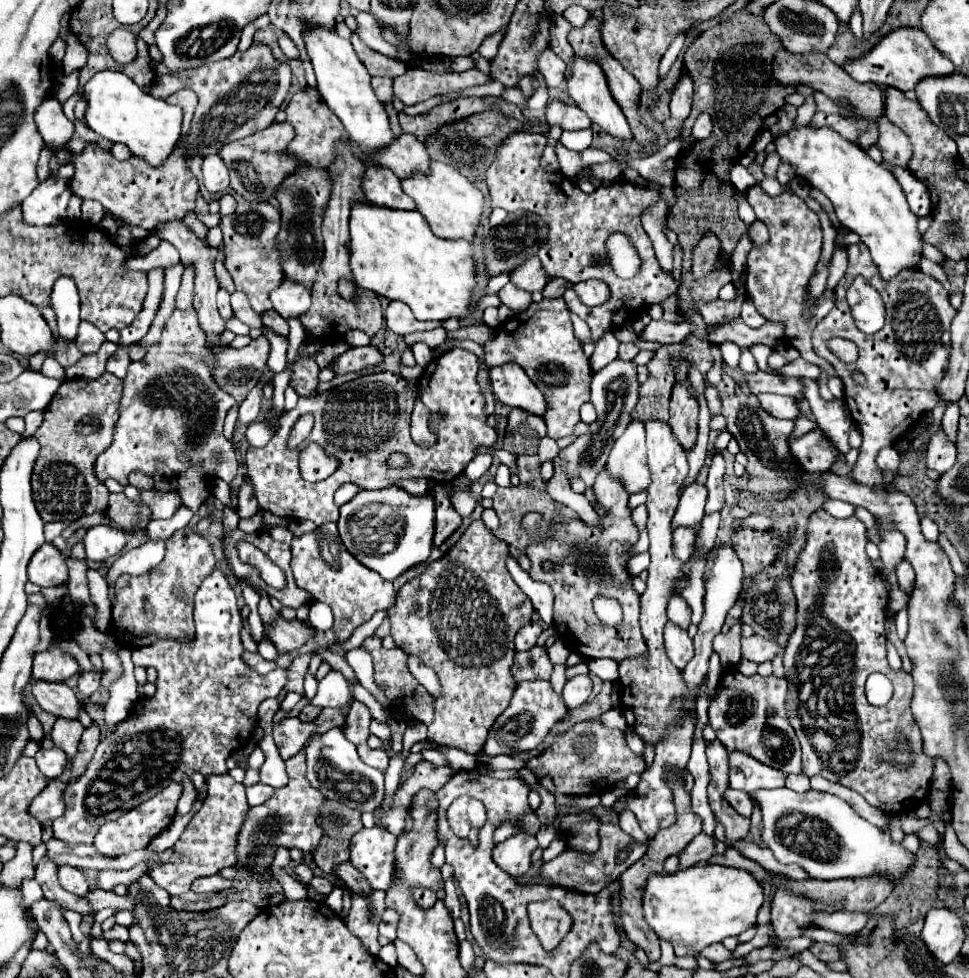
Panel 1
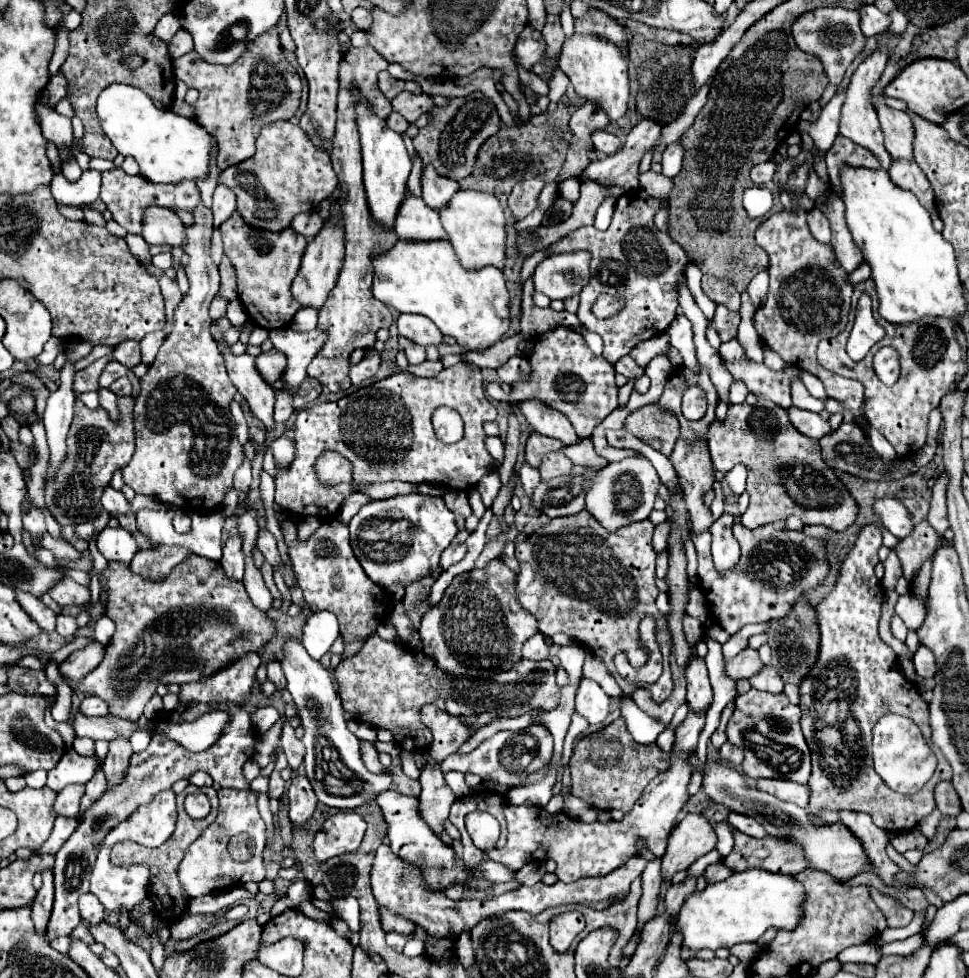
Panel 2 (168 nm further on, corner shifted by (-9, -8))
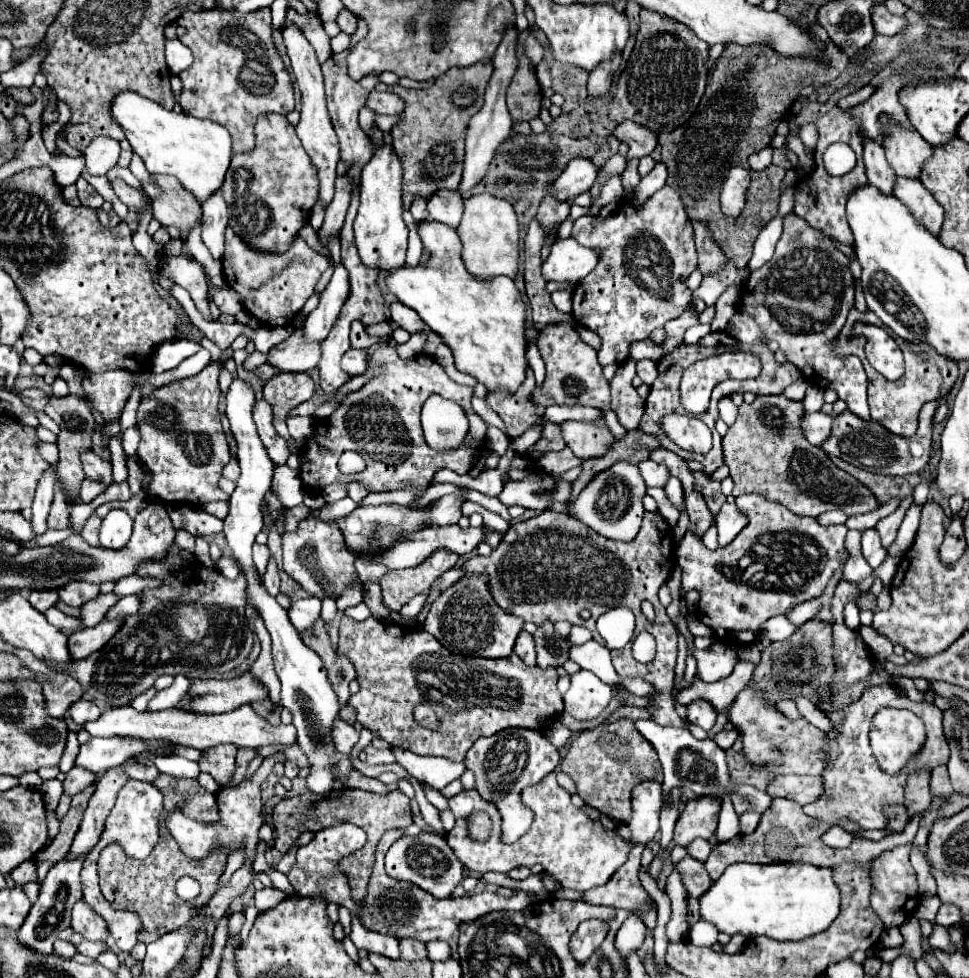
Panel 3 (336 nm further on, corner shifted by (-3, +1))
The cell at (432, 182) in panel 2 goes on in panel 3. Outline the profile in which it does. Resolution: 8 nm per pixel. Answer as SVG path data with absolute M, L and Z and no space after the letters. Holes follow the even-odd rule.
M446 192L444 194L434 194L428 200L428 214L430 220L442 222L450 228L458 228L462 220L462 210L464 210L464 198L456 192Z

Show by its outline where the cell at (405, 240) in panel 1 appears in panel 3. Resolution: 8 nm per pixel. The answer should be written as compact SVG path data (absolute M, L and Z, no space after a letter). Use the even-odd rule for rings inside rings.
M422 222L418 224L418 234L424 242L424 248L430 252L432 258L428 260L428 268L416 266L416 268L400 268L388 274L386 284L392 290L392 294L408 308L418 312L418 316L436 332L442 342L452 350L454 364L460 372L474 376L480 384L486 386L488 392L506 390L514 394L520 384L526 378L528 370L528 338L526 338L526 306L522 302L522 296L514 284L512 278L494 278L492 282L484 282L478 278L472 278L468 274L462 260L462 242L454 230L448 230L448 226L442 226L440 222Z

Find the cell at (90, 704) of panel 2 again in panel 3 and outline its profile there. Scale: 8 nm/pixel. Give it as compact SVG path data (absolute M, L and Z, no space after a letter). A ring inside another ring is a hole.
M80 700L80 702L72 704L68 712L70 712L70 718L72 718L76 724L80 724L80 726L84 726L84 724L90 722L90 720L98 720L98 716L102 714L100 708L98 708L94 702L90 702L90 700Z

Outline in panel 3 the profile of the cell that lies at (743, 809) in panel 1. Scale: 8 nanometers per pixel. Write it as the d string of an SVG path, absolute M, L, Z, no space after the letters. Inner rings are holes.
M746 812L740 816L740 830L742 834L752 834L756 830L756 826L760 824L762 814L760 812Z

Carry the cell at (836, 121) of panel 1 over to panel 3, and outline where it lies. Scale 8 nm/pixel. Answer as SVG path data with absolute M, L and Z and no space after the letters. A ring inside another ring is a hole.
M788 214L784 218L784 232L782 238L776 244L774 256L770 262L766 262L760 270L750 272L746 284L740 288L740 306L736 314L730 318L730 334L744 342L762 342L762 338L768 338L770 342L776 342L788 362L792 362L804 378L812 386L820 388L830 388L838 392L838 398L848 402L848 410L854 412L856 416L870 420L868 414L868 402L866 402L866 372L858 356L840 356L832 350L832 342L836 342L840 330L846 324L846 316L850 308L854 306L854 278L850 274L850 260L832 244L830 238L826 238L820 230L808 226L804 218L796 214Z

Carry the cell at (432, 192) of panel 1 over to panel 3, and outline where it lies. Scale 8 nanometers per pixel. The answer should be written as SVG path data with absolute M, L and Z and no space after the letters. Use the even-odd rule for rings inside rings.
M478 194L464 202L464 214L462 222L456 228L464 250L464 264L468 272L476 278L488 280L496 276L508 276L516 278L518 274L518 244L520 244L520 230L518 230L518 218L510 202L494 198L492 194Z

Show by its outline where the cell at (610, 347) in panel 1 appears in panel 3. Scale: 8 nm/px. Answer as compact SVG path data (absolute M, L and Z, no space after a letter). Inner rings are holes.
M640 360L640 362L638 362L638 376L642 378L642 382L644 382L646 386L652 386L652 382L654 382L656 376L658 376L656 362L654 362L654 360Z

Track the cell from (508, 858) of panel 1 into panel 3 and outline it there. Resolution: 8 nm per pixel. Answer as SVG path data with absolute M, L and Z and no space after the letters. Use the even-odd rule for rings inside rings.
M422 832L420 836L404 836L400 842L394 842L386 854L386 872L388 876L396 880L408 880L420 886L422 890L430 892L436 898L448 898L454 888L462 882L464 866L456 862L456 856L452 854L448 842L434 834L434 832Z

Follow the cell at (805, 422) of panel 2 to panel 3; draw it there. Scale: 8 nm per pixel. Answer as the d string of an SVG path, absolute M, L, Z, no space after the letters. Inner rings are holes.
M806 412L806 416L802 418L802 430L808 438L808 442L816 448L820 448L826 438L830 436L832 430L832 416L824 414L824 412Z

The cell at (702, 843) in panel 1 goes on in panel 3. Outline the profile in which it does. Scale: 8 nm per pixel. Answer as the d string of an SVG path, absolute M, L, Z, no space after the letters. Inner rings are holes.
M586 920L572 934L570 950L578 962L586 962L592 956L592 952L596 952L596 948L602 944L604 938L606 938L606 922Z

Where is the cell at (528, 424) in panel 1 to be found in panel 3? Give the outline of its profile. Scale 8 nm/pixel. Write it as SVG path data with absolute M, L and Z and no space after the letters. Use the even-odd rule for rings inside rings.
M546 422L544 430L542 430L542 438L540 442L536 442L538 450L562 450L566 446L562 432L560 432L560 424L556 422Z

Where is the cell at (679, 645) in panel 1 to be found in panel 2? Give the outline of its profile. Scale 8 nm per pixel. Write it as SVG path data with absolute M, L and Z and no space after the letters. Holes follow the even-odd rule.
M690 655L686 665L686 681L688 681L688 703L698 709L708 707L712 703L712 687L702 657Z

